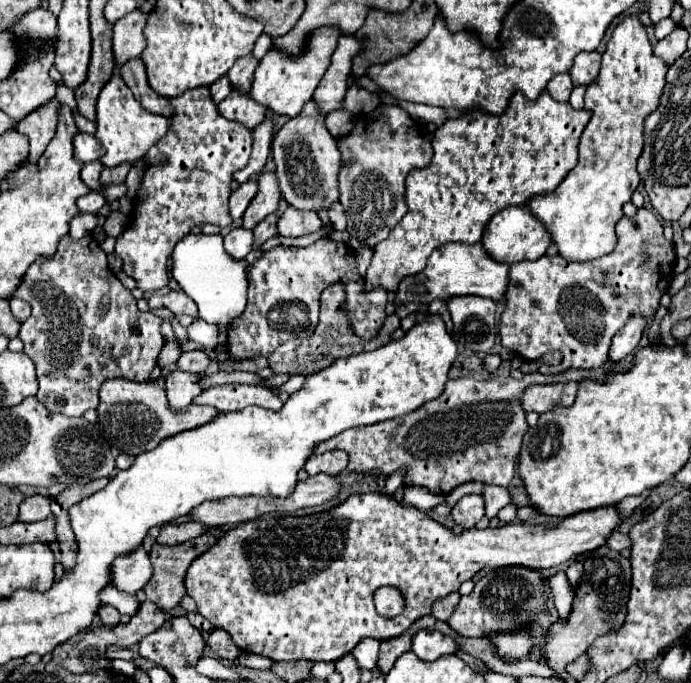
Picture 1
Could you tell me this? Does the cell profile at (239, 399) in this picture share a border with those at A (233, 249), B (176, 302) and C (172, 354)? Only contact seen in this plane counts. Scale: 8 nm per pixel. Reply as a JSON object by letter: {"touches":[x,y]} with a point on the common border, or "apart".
{"A":"apart","B":"apart","C":"apart"}

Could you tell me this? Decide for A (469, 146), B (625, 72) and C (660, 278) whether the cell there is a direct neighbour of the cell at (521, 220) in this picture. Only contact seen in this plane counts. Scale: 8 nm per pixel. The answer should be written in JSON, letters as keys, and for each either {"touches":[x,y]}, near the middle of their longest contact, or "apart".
{"A":{"touches":[497,213]},"B":{"touches":[541,221]},"C":{"touches":[527,260]}}

